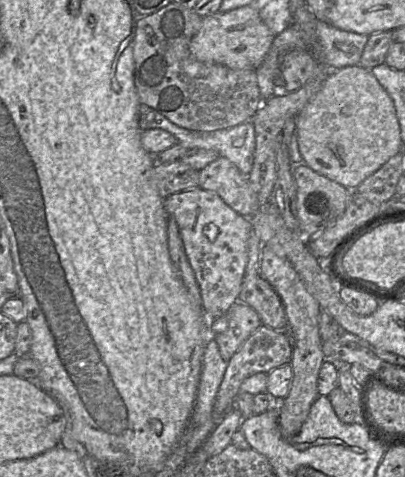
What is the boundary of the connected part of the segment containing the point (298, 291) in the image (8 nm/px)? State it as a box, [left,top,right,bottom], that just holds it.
[259,247,324,440]

